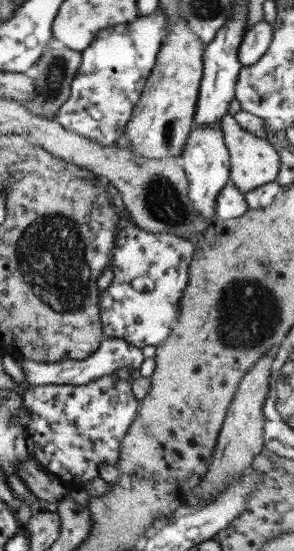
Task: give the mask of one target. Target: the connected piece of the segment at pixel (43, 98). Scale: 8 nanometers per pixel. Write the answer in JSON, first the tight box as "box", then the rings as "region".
{"box":[21,48,82,119],"region":[[[70,48],[49,49],[36,63],[36,76],[32,78],[36,97],[32,101],[21,101],[22,106],[40,118],[53,119],[58,107],[62,105],[70,93],[70,84],[79,63],[82,60],[82,53],[72,51]]]}

